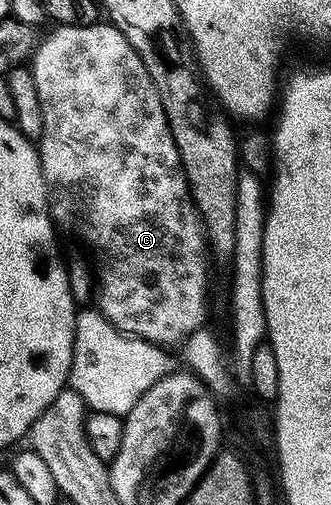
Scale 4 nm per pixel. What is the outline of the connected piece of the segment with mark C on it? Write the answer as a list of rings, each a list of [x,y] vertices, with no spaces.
[[[101,20],[92,26],[57,25],[56,31],[48,39],[41,41],[35,54],[30,59],[30,69],[34,76],[34,85],[38,87],[38,100],[42,108],[42,136],[38,140],[40,167],[44,183],[48,189],[48,200],[53,223],[61,231],[76,234],[76,238],[84,246],[92,249],[92,258],[96,261],[94,270],[94,302],[95,309],[116,330],[134,338],[144,338],[158,346],[171,347],[171,342],[183,343],[205,325],[204,317],[208,314],[208,258],[210,247],[204,236],[204,224],[196,212],[188,192],[188,181],[178,156],[178,148],[174,144],[174,136],[170,132],[170,124],[166,120],[166,112],[162,108],[162,100],[134,48],[118,32],[118,28]]]

